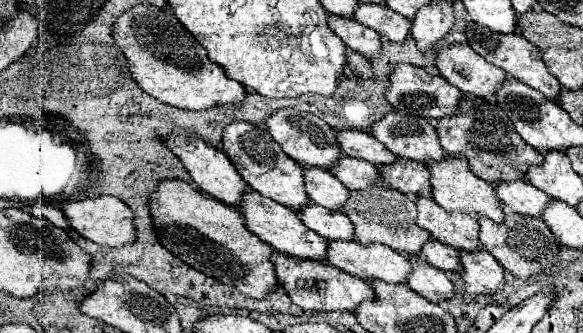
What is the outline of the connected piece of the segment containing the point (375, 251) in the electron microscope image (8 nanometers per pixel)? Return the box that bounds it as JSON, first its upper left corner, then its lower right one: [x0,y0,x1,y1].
[326,241,412,283]

